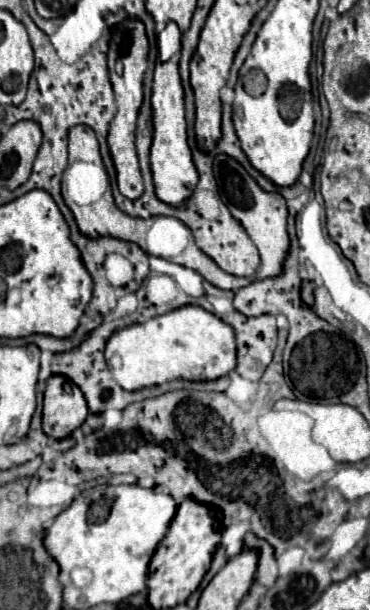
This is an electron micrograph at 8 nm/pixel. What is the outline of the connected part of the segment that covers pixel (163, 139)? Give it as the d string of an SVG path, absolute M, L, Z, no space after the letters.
M180 53L175 54L169 62L157 61L153 78L153 146L151 146L151 172L155 180L163 180L163 192L167 196L167 204L179 206L183 200L191 196L197 186L199 174L195 170L191 150L187 144L187 122L183 108L183 88L179 78Z

